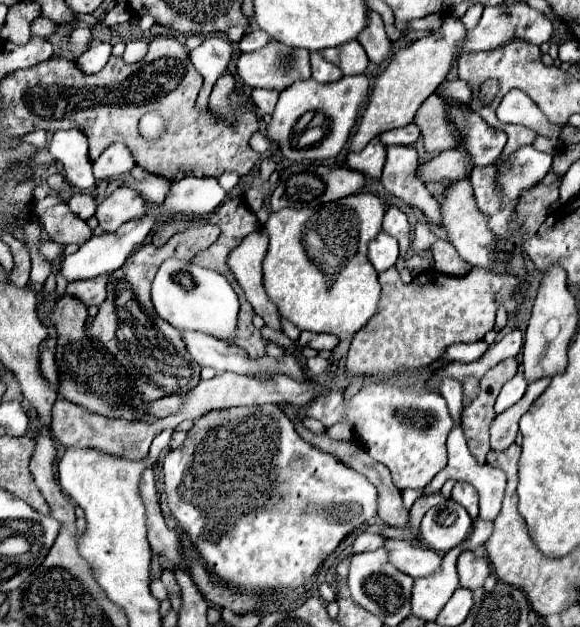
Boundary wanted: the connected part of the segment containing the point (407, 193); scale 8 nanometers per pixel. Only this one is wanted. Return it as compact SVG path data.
M391 145L387 147L387 163L381 181L387 183L389 193L403 200L407 205L415 205L425 211L425 215L439 225L439 205L437 199L427 191L423 181L415 175L419 167L419 155L415 147Z

